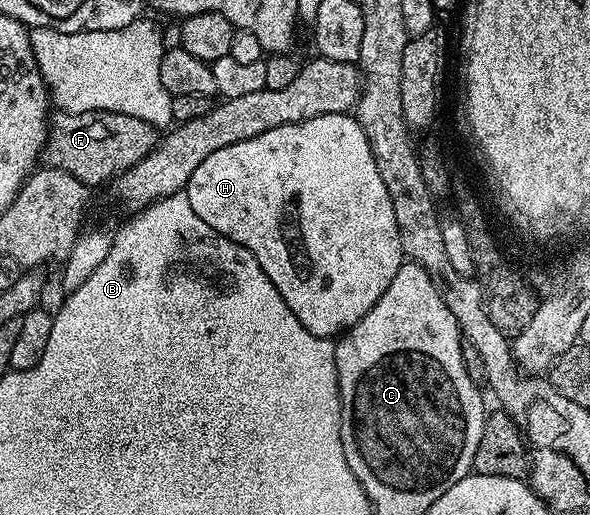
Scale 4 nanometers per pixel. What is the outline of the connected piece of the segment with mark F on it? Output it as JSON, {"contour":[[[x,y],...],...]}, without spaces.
{"contour":[[[88,111],[87,113],[55,112],[48,122],[46,146],[41,160],[51,169],[68,171],[88,187],[113,182],[118,174],[144,159],[158,145],[159,130],[136,115]]]}

